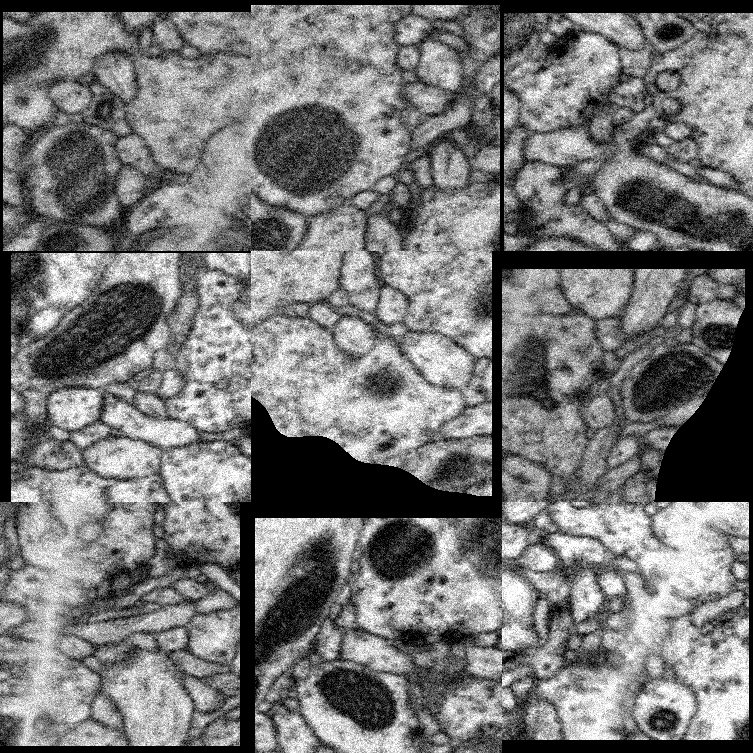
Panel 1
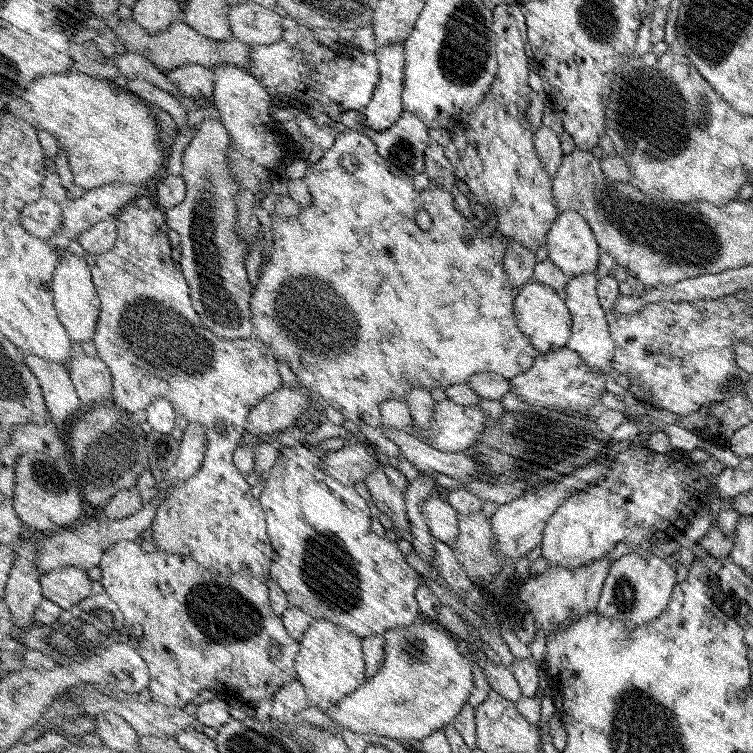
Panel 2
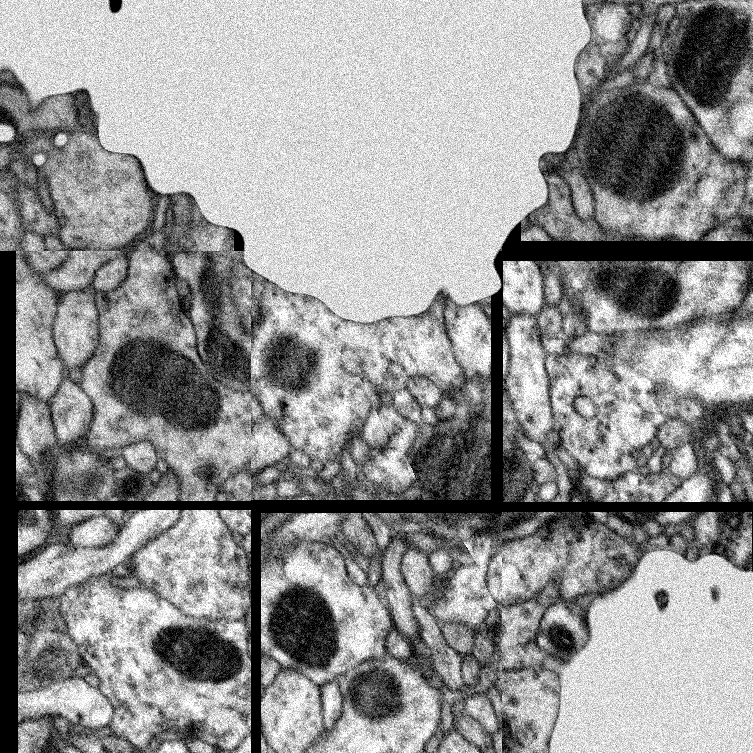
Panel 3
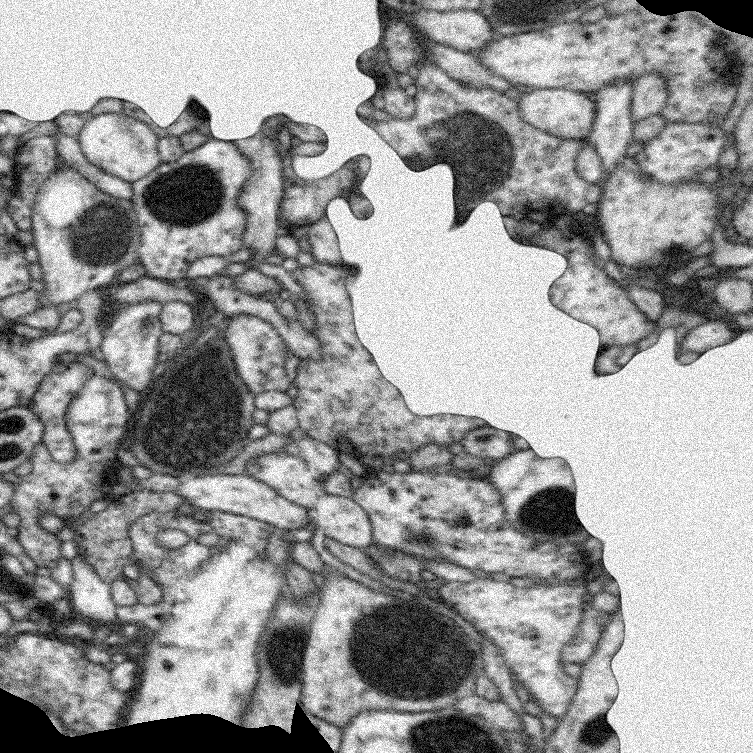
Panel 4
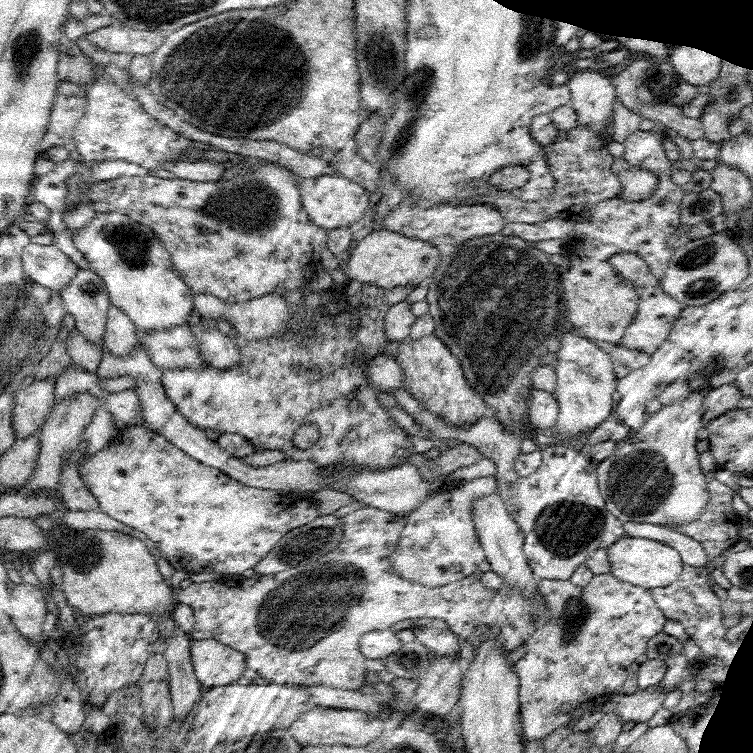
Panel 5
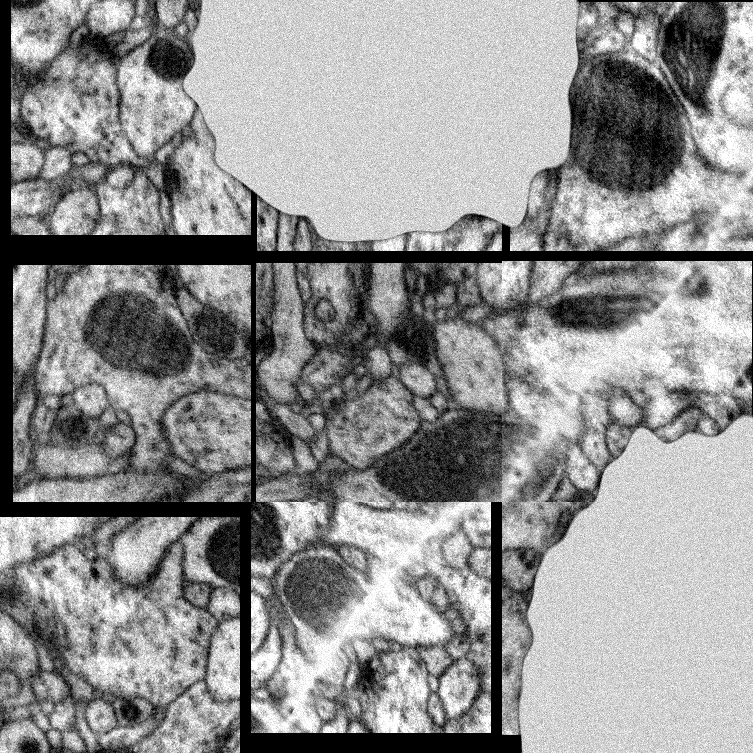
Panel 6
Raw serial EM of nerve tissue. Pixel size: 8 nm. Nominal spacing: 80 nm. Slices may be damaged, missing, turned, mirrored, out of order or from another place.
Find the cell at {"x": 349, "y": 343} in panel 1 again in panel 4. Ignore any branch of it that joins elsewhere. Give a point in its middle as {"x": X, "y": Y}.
{"x": 648, "y": 96}

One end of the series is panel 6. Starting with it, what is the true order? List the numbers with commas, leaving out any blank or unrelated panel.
6, 5, 4, 3, 2, 1

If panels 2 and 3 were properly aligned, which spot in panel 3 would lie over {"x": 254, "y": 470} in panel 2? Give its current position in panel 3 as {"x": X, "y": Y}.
{"x": 242, "y": 525}

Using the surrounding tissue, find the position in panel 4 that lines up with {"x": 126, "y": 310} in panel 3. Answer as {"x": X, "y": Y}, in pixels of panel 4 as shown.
{"x": 546, "y": 160}

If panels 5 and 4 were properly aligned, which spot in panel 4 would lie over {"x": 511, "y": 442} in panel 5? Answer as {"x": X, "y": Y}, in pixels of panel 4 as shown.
{"x": 212, "y": 286}

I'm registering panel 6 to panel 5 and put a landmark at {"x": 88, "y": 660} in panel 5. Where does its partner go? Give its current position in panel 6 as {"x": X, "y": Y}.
{"x": 64, "y": 84}

